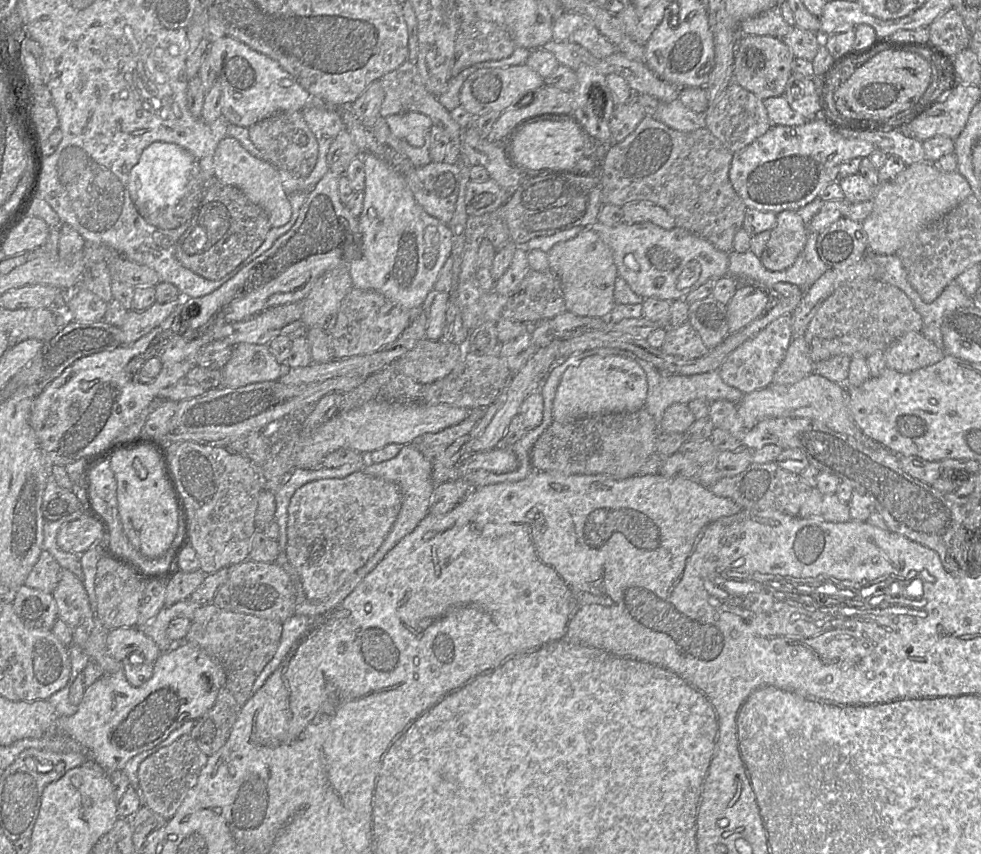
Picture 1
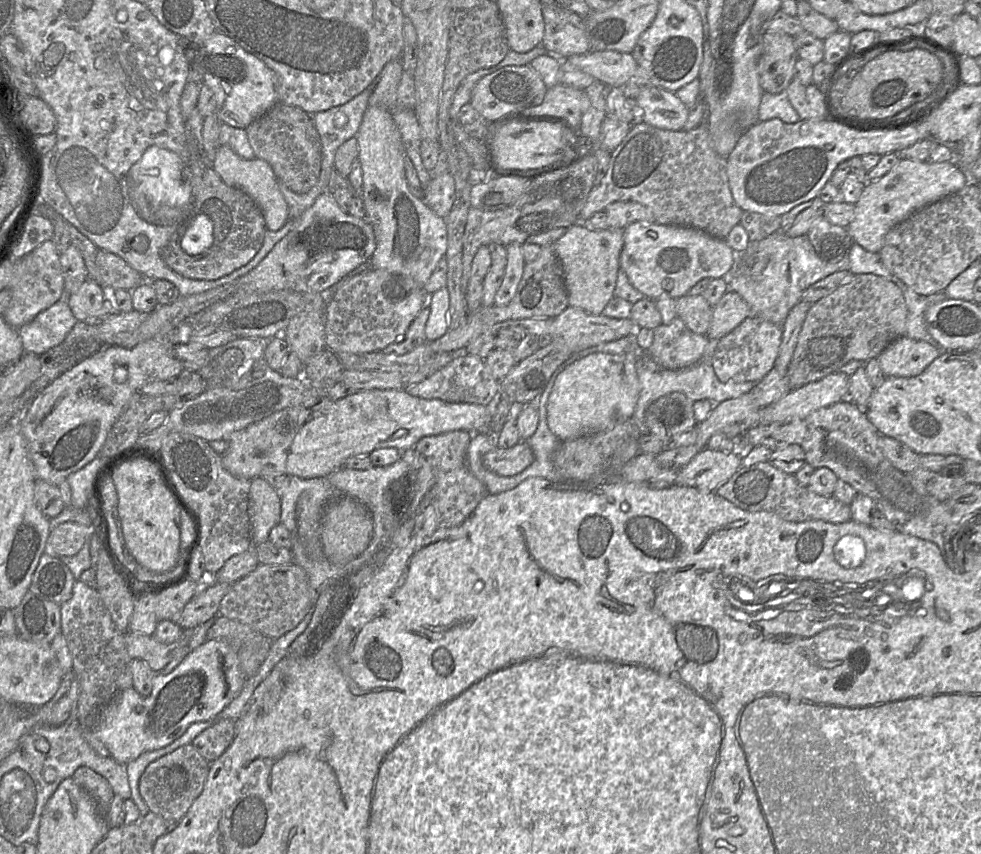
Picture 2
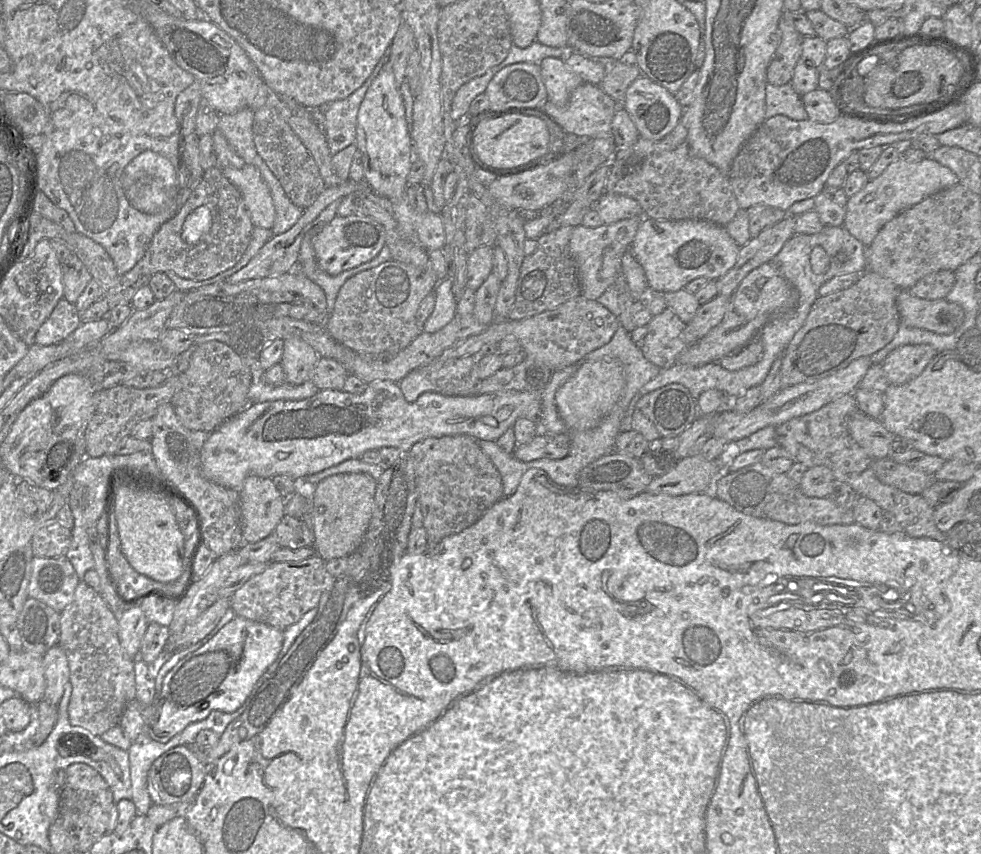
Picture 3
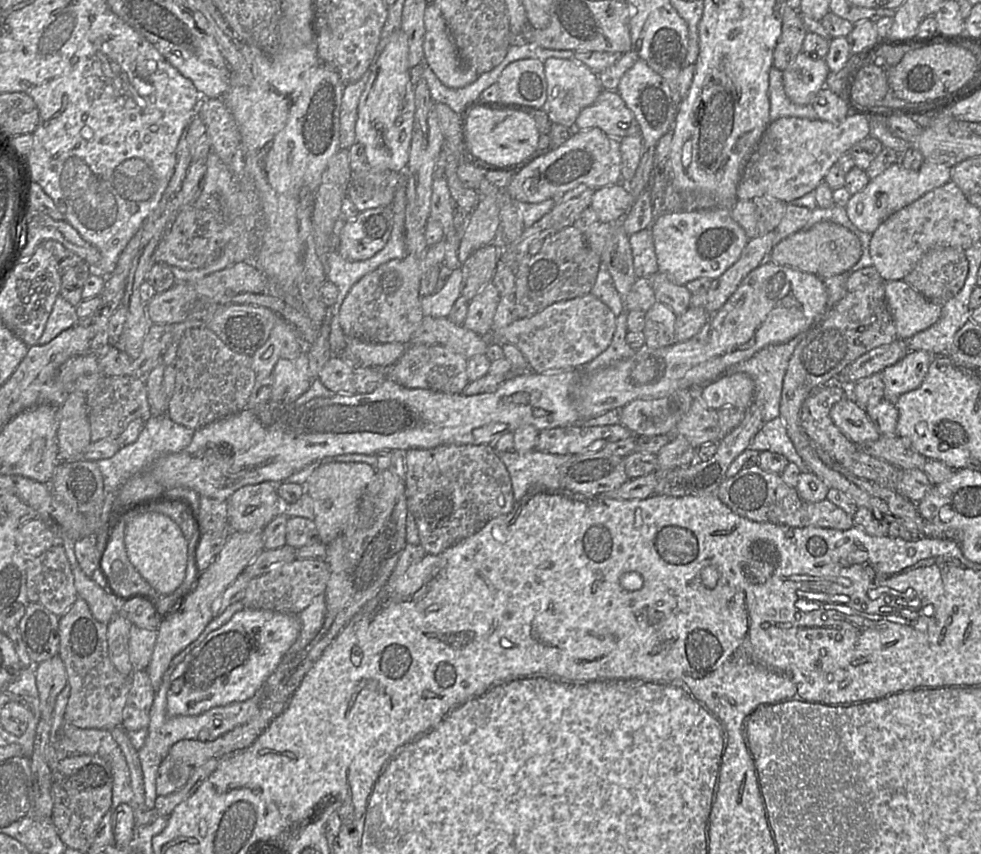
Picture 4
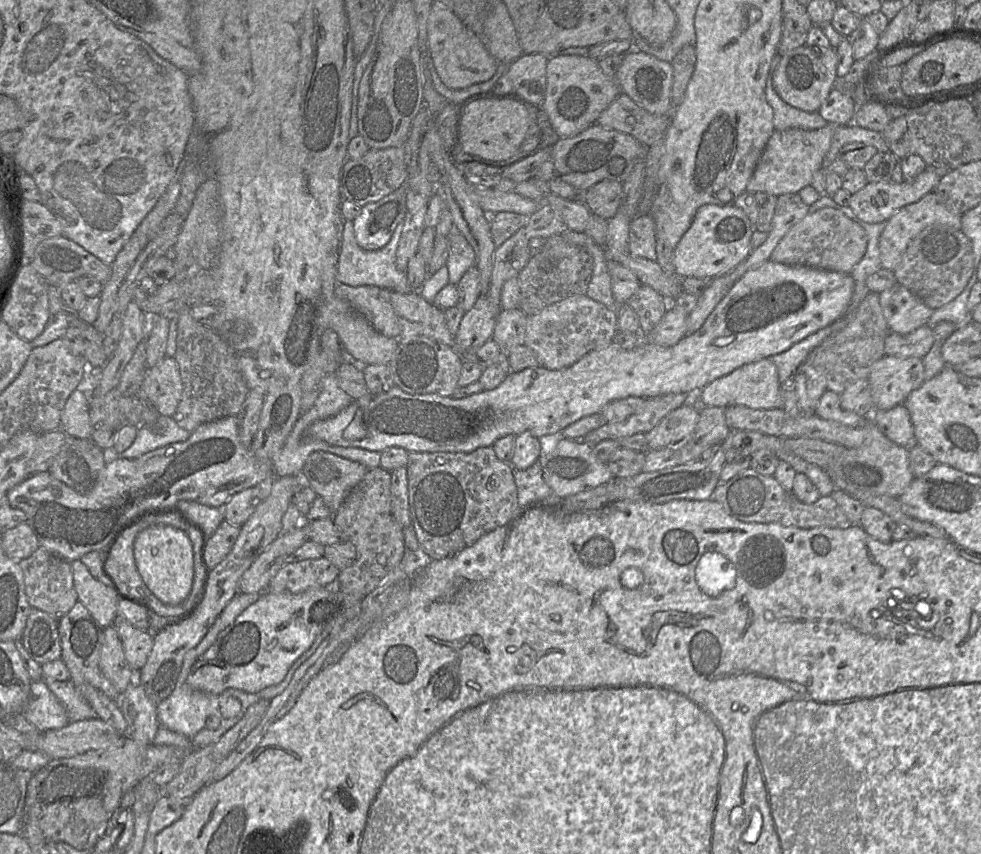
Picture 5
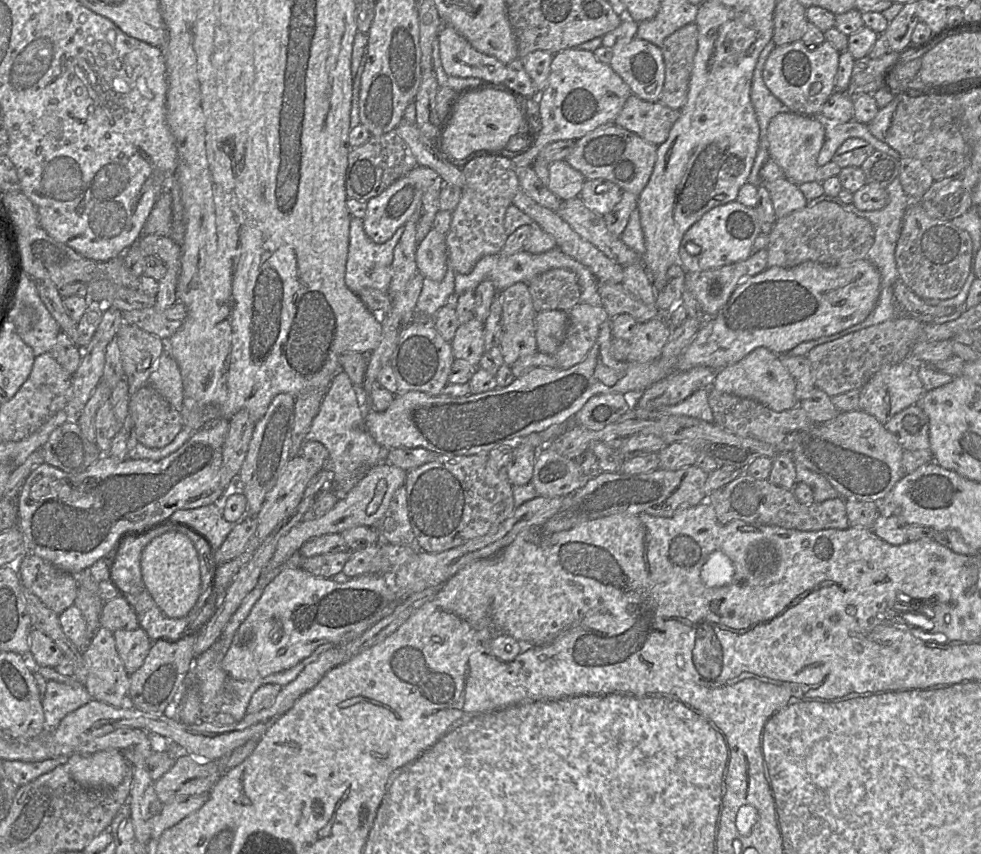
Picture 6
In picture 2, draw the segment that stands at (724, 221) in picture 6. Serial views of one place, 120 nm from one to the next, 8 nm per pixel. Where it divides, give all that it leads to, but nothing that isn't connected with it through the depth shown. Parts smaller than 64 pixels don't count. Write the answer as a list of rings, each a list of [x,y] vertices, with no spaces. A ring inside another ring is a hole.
[[[633,222],[624,228],[624,243],[619,265],[630,283],[646,298],[678,299],[704,278],[728,274],[737,254],[725,239],[715,238],[692,227]]]

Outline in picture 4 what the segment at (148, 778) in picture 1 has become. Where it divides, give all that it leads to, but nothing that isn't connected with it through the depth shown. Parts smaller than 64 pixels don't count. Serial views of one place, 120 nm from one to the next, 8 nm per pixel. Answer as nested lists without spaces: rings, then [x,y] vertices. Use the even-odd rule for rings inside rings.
[[[169,755],[159,765],[156,775],[156,794],[165,796],[182,788],[188,781],[192,766]]]

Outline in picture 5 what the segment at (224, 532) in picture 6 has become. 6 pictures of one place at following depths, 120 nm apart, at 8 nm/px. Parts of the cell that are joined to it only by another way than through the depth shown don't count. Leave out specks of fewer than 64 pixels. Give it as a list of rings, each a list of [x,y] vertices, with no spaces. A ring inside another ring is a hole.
[[[181,500],[176,505],[184,518],[200,528],[207,538],[216,531],[224,520],[222,509],[191,500]]]

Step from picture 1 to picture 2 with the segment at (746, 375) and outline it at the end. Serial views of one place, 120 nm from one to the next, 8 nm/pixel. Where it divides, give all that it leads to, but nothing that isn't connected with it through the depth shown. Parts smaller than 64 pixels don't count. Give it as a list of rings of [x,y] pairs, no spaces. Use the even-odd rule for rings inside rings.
[[[748,317],[730,333],[719,339],[711,365],[723,383],[760,382],[773,368],[782,342],[782,326],[760,317]]]

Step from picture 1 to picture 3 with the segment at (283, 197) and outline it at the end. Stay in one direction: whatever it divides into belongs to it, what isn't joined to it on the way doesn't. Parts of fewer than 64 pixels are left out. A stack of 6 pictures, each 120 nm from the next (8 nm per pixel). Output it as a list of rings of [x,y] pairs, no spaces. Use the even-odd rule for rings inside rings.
[[[249,164],[241,168],[226,167],[223,175],[241,192],[254,226],[271,229],[275,208],[268,186],[259,170]]]

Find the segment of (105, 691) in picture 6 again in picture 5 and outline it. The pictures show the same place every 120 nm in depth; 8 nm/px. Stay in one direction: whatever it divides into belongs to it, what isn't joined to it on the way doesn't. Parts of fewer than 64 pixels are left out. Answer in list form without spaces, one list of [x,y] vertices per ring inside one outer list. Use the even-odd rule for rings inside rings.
[[[113,626],[104,629],[99,668],[121,695],[131,685],[132,669],[125,659],[121,640]]]

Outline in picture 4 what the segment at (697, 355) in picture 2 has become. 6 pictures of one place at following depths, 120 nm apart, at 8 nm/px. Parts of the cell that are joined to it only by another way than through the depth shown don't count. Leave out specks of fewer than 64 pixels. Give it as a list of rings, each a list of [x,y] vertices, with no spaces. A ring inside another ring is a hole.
[[[656,301],[645,312],[645,347],[656,349],[676,343],[674,330],[677,317],[670,307]]]

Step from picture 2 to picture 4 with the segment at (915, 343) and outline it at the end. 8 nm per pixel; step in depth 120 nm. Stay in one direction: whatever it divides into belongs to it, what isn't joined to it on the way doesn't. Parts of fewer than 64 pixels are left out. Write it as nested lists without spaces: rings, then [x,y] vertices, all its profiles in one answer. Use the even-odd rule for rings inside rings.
[[[924,350],[909,351],[901,360],[881,371],[884,399],[895,404],[904,393],[917,389],[925,379],[933,356]]]

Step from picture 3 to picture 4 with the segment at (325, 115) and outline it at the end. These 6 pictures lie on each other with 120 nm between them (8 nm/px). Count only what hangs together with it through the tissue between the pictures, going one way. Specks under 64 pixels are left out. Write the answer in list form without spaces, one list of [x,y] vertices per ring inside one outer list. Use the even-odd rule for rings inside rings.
[[[368,69],[359,80],[346,84],[344,89],[339,119],[339,145],[341,149],[348,149],[356,142],[355,126],[358,103],[370,74],[371,71]]]

